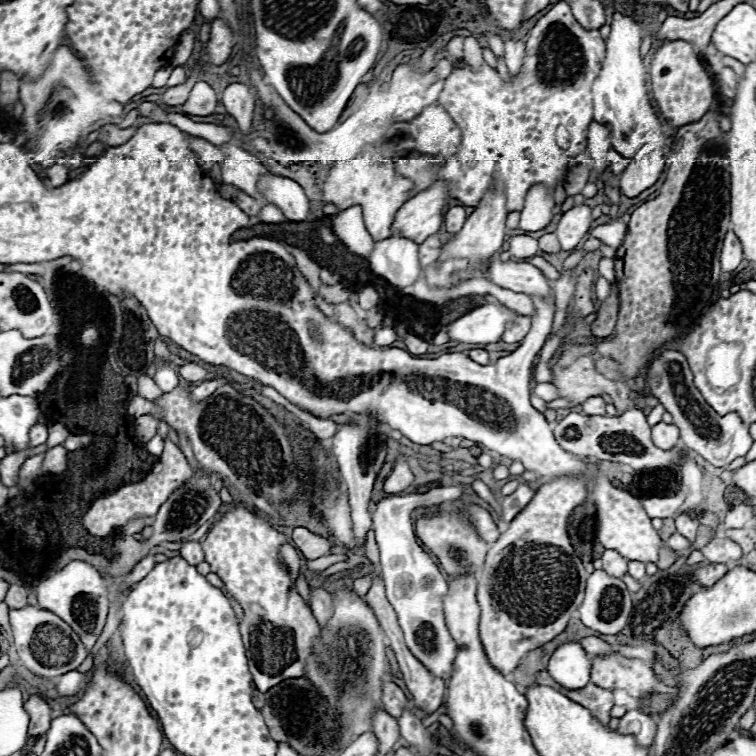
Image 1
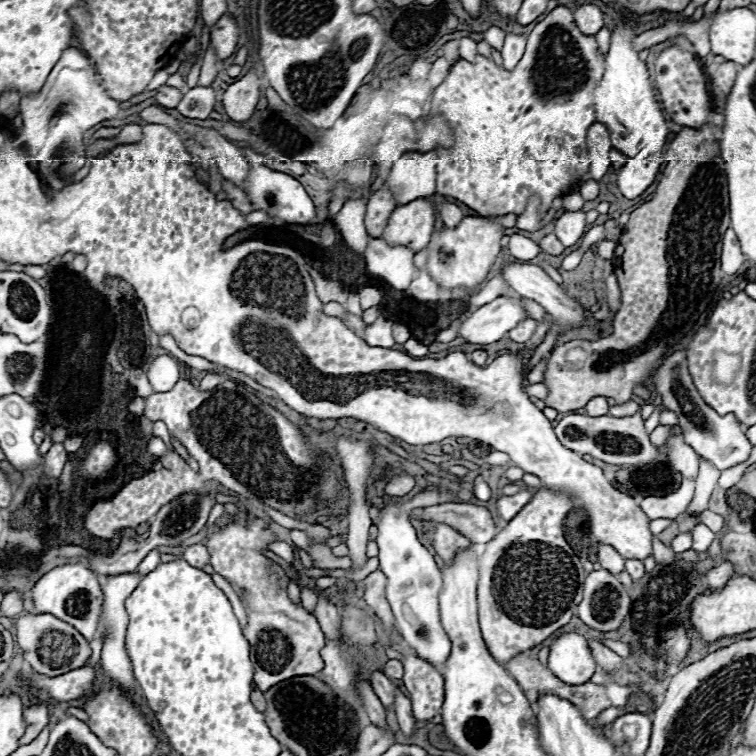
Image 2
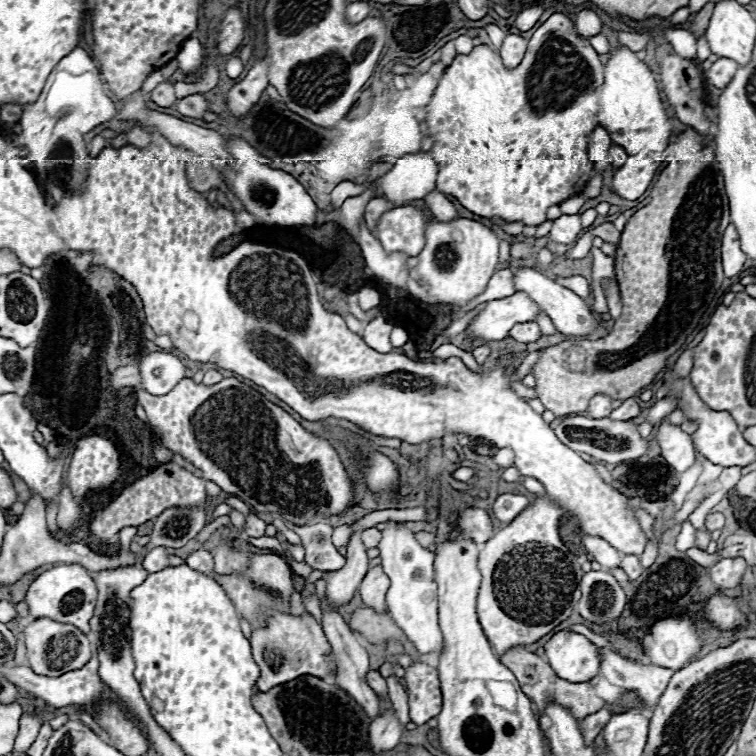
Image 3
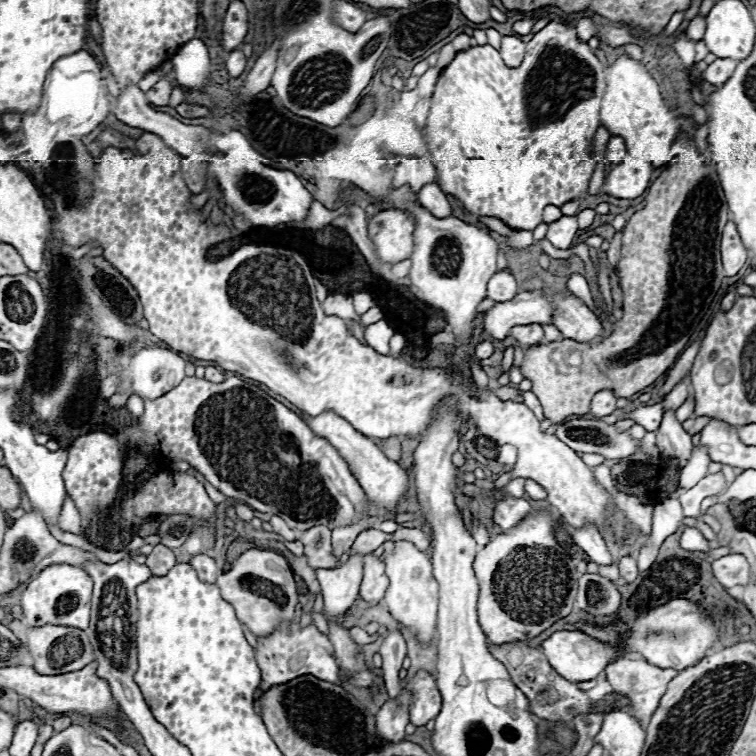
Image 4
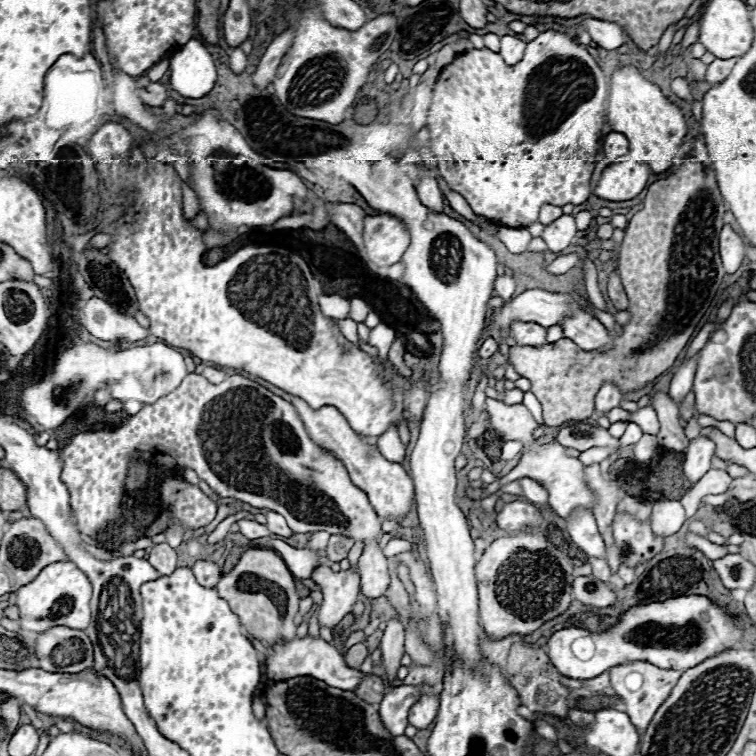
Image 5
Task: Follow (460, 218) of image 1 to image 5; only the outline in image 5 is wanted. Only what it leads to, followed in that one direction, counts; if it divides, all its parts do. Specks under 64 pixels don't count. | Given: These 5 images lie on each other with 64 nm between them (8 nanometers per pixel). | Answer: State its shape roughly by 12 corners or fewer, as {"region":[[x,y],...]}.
{"region":[[424,174],[416,182],[424,206],[442,212],[442,190]]}

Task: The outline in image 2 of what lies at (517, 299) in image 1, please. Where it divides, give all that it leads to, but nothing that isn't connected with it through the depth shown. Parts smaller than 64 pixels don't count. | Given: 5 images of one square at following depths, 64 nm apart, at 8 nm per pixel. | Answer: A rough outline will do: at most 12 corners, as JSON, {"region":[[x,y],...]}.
{"region":[[524,300],[528,316],[538,322],[546,320],[546,312],[534,300]]}

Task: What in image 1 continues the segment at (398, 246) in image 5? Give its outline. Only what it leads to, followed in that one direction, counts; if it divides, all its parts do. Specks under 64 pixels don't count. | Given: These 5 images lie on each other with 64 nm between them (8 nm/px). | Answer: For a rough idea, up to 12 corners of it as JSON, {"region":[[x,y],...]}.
{"region":[[444,182],[410,198],[394,236],[422,244],[448,210]]}

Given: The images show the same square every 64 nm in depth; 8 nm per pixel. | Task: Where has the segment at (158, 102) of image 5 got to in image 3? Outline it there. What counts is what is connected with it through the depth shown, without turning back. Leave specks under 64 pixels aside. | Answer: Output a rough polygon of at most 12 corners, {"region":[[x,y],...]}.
{"region":[[160,82],[150,100],[158,106],[172,106],[176,102],[174,84]]}

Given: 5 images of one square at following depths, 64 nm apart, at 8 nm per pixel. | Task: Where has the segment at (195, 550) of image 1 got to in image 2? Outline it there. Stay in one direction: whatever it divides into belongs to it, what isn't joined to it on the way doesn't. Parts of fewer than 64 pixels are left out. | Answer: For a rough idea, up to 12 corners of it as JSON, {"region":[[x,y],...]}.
{"region":[[194,544],[182,554],[190,566],[210,562],[204,544]]}

